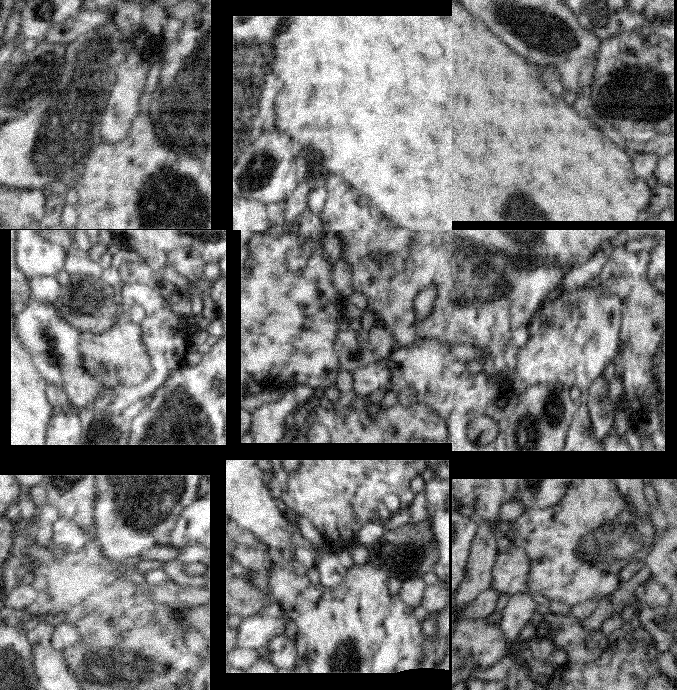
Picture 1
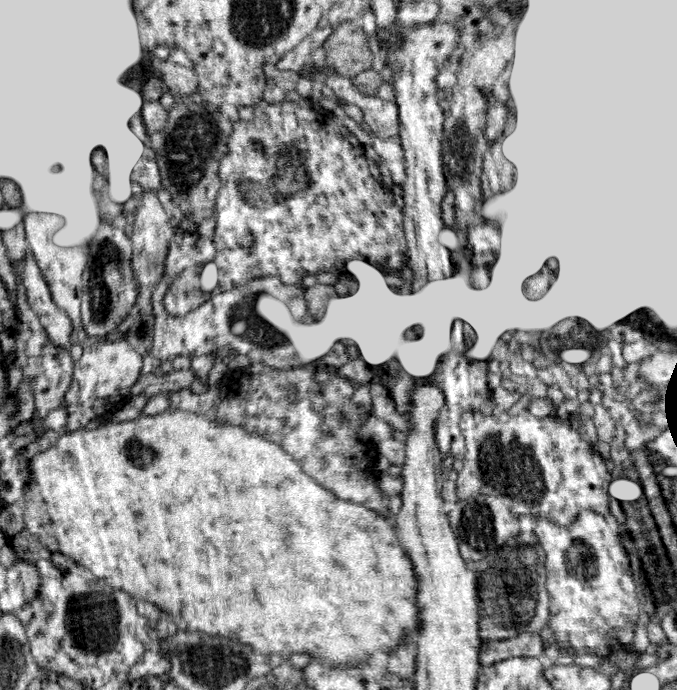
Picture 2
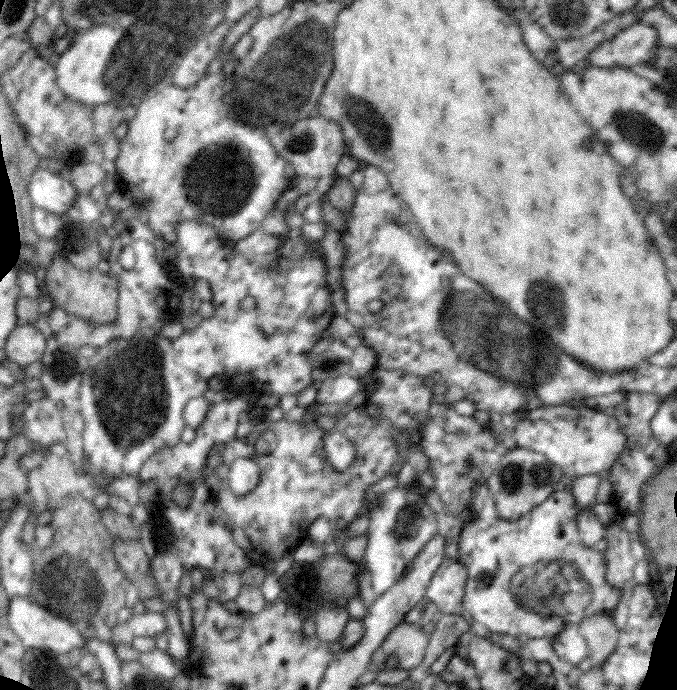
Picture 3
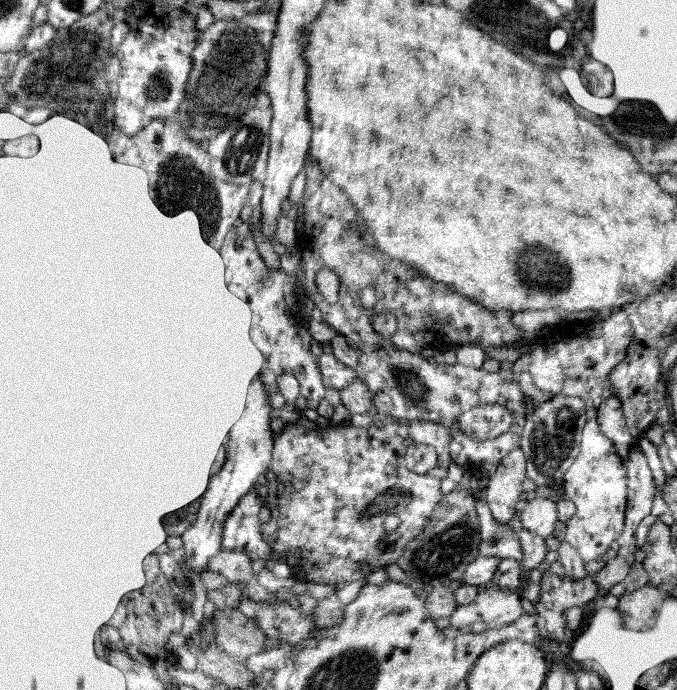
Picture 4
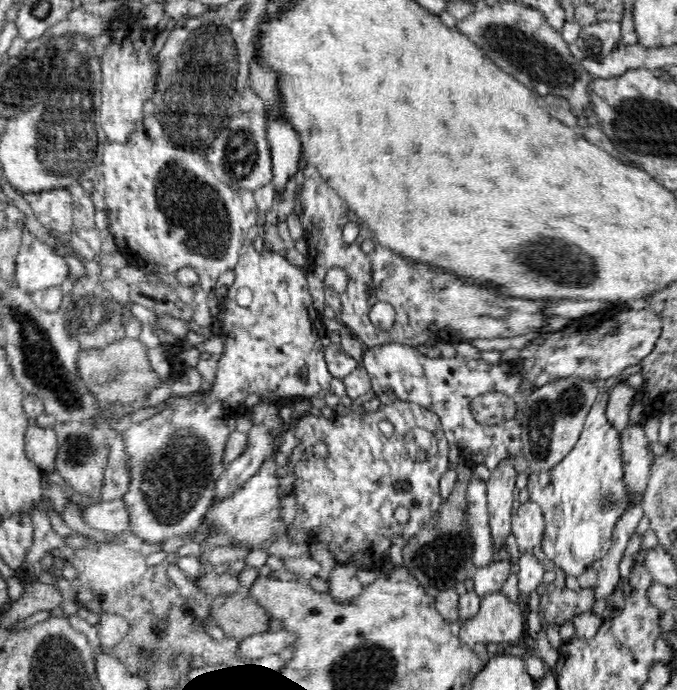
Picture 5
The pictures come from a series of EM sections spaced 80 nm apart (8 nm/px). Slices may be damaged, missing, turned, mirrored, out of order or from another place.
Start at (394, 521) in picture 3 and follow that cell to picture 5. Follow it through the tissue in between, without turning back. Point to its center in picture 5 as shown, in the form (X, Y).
(485, 547)

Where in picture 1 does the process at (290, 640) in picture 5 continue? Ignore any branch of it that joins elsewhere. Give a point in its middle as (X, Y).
(256, 632)

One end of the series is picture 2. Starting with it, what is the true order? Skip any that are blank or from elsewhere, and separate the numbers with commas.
2, 4, 5, 1, 3

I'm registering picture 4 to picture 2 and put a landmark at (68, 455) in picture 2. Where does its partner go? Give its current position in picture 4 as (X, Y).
(633, 293)

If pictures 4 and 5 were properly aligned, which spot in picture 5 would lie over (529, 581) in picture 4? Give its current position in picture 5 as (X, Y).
(525, 598)

